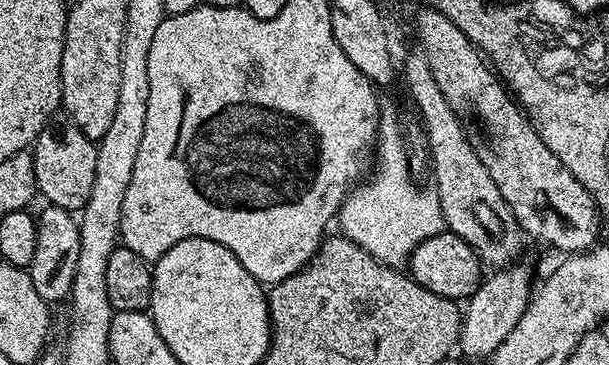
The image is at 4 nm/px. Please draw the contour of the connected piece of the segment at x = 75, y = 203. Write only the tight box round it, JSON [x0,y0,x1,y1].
[33,118,97,214]

